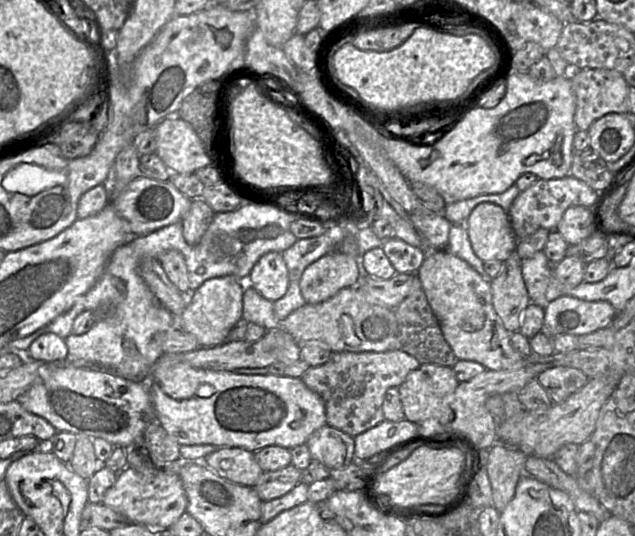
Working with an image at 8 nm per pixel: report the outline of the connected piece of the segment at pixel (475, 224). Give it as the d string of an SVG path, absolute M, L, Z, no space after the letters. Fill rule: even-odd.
M483 202L477 205L465 227L474 253L483 262L504 262L517 248L517 238L508 213L494 203Z

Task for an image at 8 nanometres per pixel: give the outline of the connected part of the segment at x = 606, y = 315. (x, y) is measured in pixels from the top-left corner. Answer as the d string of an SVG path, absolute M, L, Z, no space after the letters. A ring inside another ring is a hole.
M569 295L561 296L544 309L544 332L550 338L558 334L576 336L608 327L617 312L608 301L585 301Z

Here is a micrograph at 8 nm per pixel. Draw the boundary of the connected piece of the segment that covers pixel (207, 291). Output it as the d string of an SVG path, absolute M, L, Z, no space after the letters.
M232 275L206 280L197 290L187 294L185 309L177 317L179 327L194 335L200 348L224 344L231 328L242 320L245 286L246 280L240 280Z

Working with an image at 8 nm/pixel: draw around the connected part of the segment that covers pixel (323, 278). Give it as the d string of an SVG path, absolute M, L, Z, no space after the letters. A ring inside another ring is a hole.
M334 250L310 264L299 280L308 304L324 302L341 289L356 285L362 277L360 258Z

